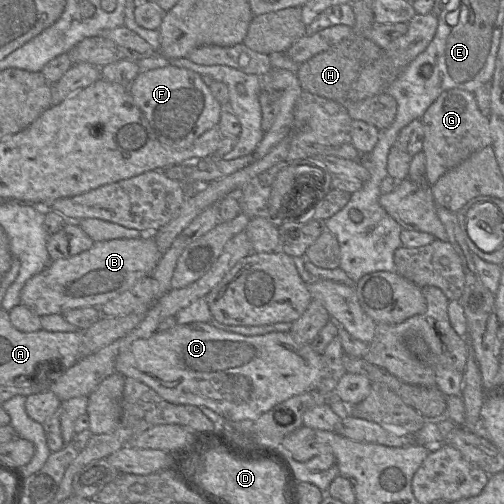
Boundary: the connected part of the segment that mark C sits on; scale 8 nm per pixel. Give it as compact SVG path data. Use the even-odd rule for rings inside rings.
M193 322L134 341L119 353L116 372L134 378L172 404L207 407L224 420L257 420L285 400L317 390L323 354L297 342L290 332L243 336Z

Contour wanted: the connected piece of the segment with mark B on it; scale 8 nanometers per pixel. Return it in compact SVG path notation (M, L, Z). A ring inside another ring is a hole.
M152 234L132 239L94 242L93 246L71 258L50 261L40 273L31 277L20 292L20 304L36 315L63 314L85 307L100 308L130 289L139 279L151 276L162 257Z

